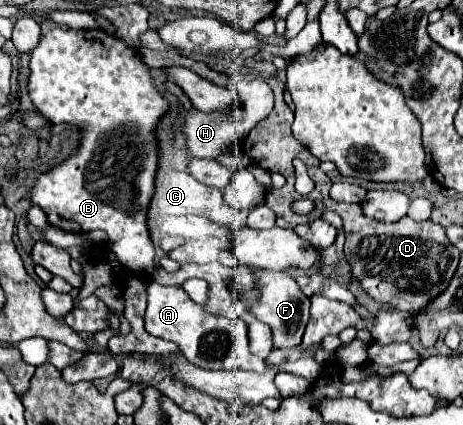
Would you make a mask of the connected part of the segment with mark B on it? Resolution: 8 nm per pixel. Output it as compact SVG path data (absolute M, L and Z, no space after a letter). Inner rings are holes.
M65 27L51 29L35 47L29 61L29 95L51 123L71 123L83 129L83 143L79 151L65 163L39 175L31 189L33 205L41 205L51 225L67 233L89 233L101 229L109 235L109 245L121 265L137 273L151 273L155 261L155 247L147 231L147 205L153 193L153 177L157 169L157 147L153 127L167 111L167 101L151 83L149 67L141 61L135 49L113 35L97 29L75 31Z

